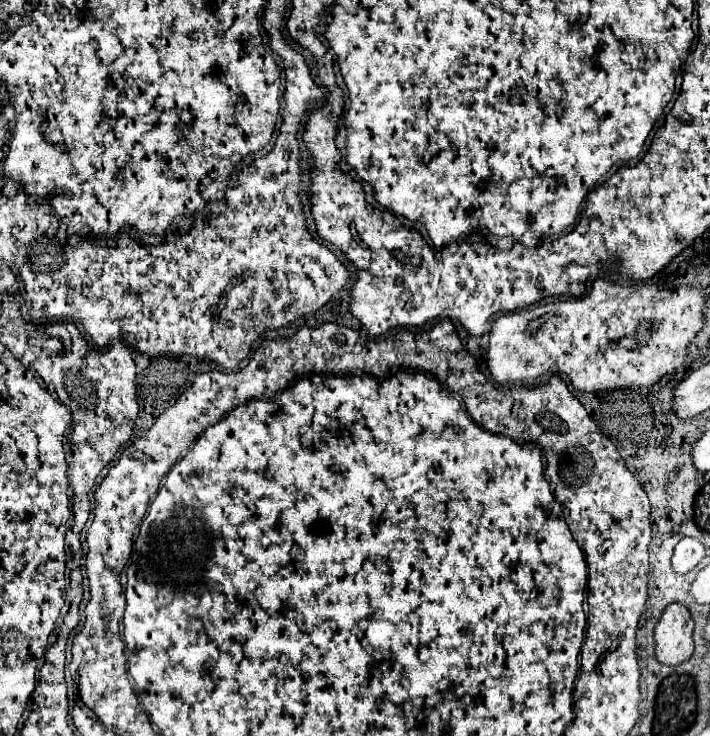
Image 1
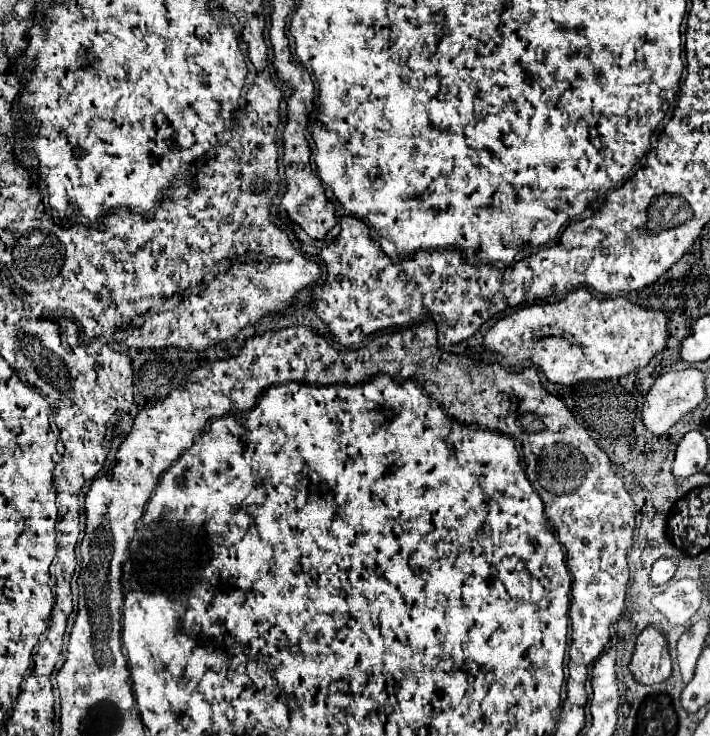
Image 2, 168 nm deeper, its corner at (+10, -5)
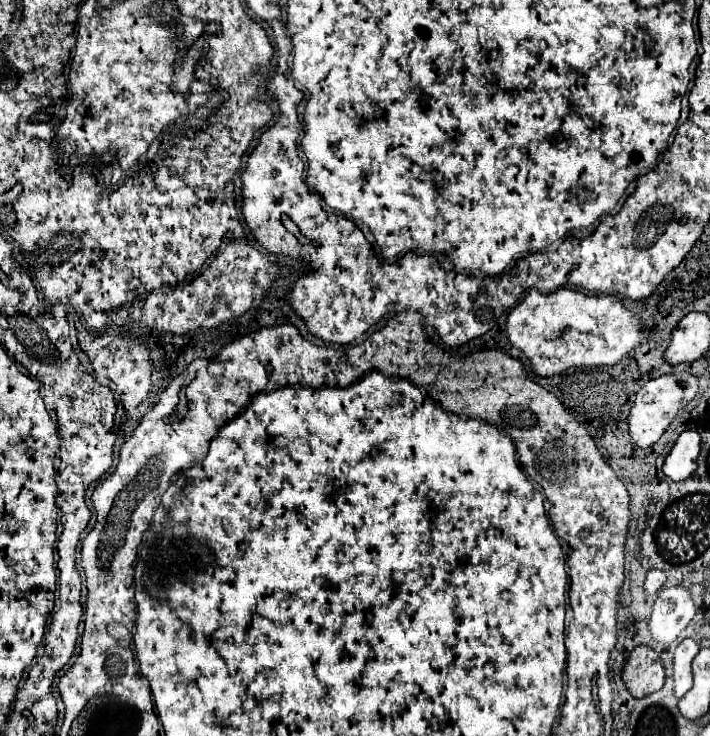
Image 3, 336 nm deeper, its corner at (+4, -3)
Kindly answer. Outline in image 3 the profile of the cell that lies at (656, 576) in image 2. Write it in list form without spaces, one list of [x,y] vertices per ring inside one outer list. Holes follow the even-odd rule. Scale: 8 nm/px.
[[[650,570],[650,572],[646,574],[644,592],[646,592],[646,594],[656,594],[656,592],[662,588],[664,582],[666,582],[666,574],[664,574],[662,570]]]

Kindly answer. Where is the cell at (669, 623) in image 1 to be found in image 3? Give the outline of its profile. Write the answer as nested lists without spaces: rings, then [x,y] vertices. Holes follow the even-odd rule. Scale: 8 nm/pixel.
[[[638,646],[626,658],[622,668],[622,680],[634,698],[644,698],[664,684],[664,666],[658,654],[648,646]]]

